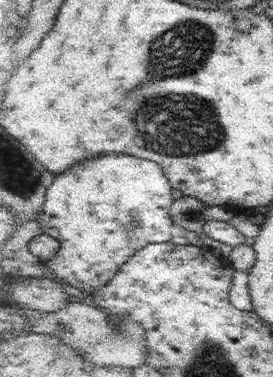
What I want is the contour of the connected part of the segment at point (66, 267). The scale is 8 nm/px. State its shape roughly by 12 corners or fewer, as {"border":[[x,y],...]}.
{"border":[[131,154],[75,165],[39,220],[53,274],[95,294],[173,240],[178,193]]}

